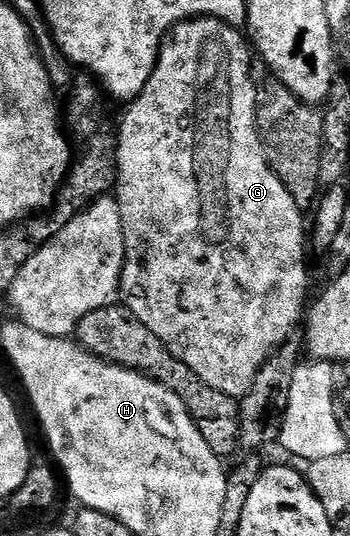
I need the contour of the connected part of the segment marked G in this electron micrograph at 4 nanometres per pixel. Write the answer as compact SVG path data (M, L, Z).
M200 17L197 19L184 19L178 23L170 32L169 38L166 40L165 46L160 50L159 62L155 64L155 72L151 75L149 81L145 85L145 89L139 94L128 107L127 116L123 119L123 125L119 127L119 167L118 167L118 182L117 182L117 198L120 203L123 220L126 223L126 238L129 240L127 249L127 262L123 270L122 279L122 294L124 296L131 295L135 290L139 290L139 295L143 298L143 311L141 310L141 318L146 323L147 328L157 336L160 341L167 346L176 357L185 365L189 365L189 369L193 369L193 373L197 373L197 377L201 377L201 381L205 381L213 389L217 389L221 393L232 397L242 397L251 390L258 379L260 371L267 363L268 359L292 338L291 335L295 331L295 326L299 323L299 318L304 318L305 308L307 303L307 243L309 247L309 223L303 220L305 215L304 208L300 207L299 203L289 193L289 189L281 181L281 177L275 172L271 165L270 158L266 147L263 146L263 136L259 133L259 97L260 92L255 91L255 79L251 76L251 51L249 39L242 35L238 26L232 25L222 19L212 19L210 17Z

